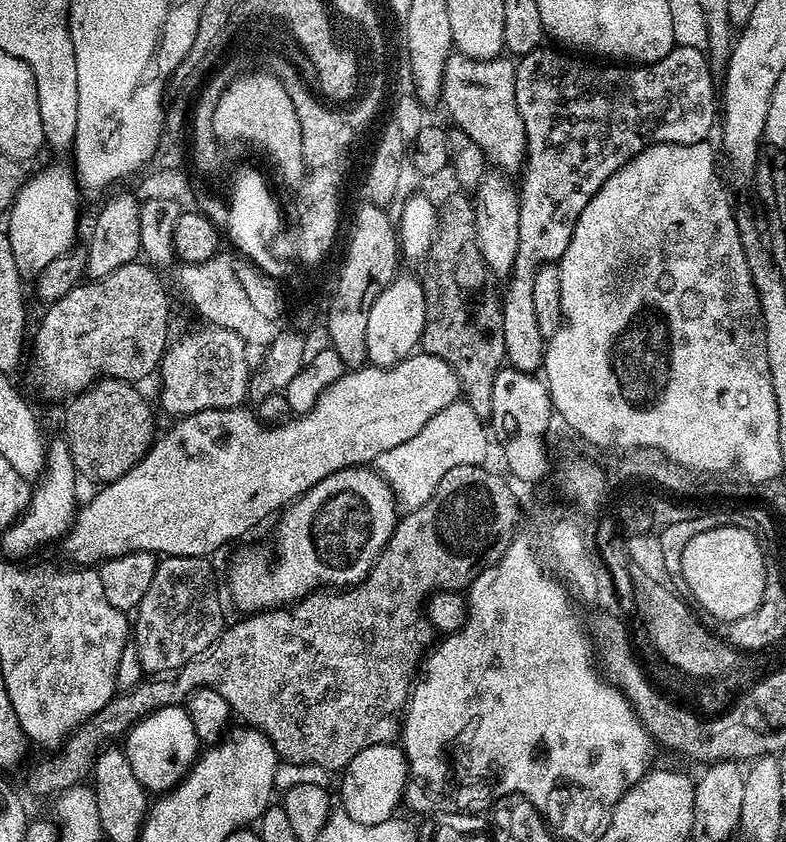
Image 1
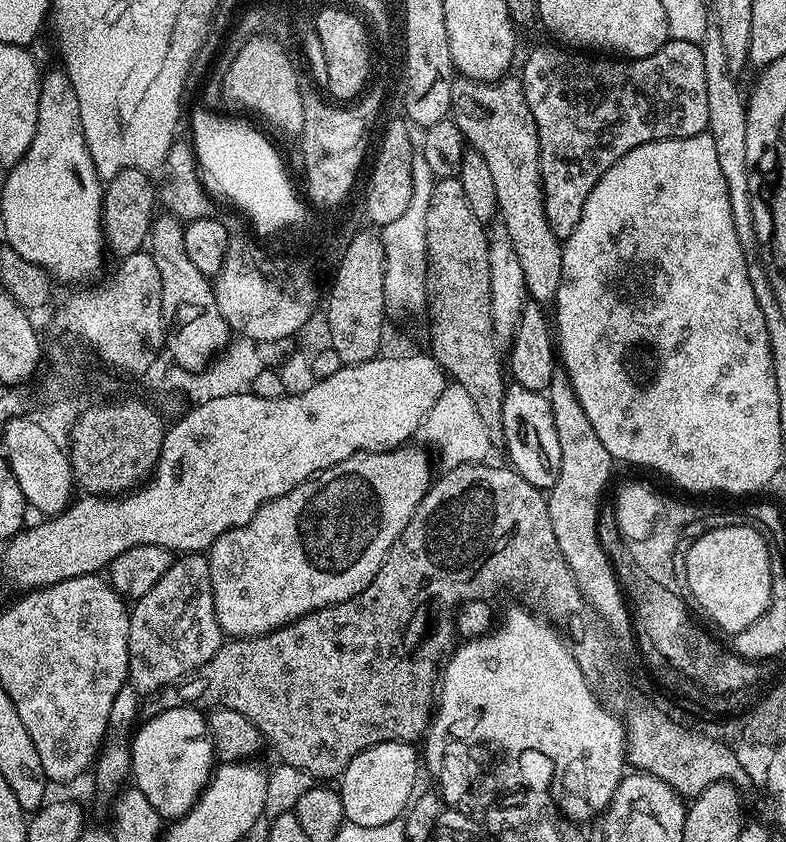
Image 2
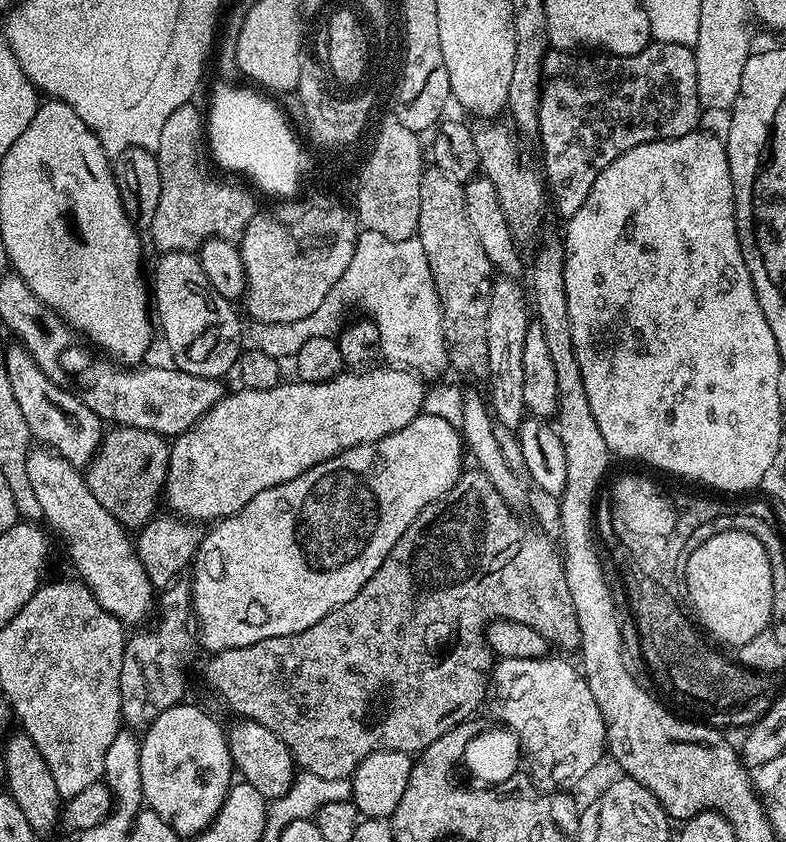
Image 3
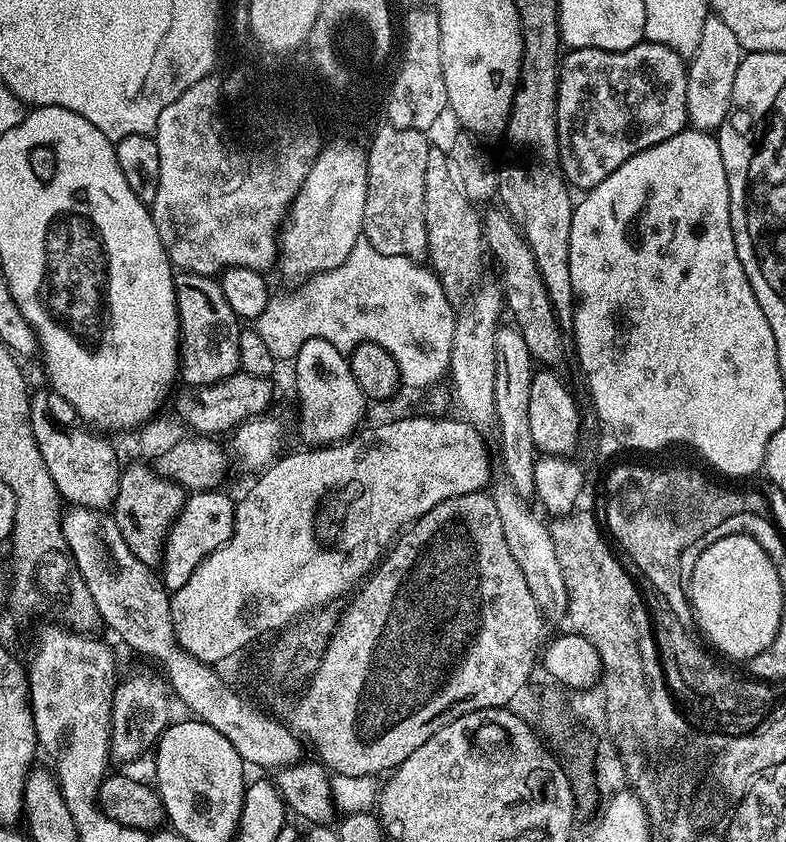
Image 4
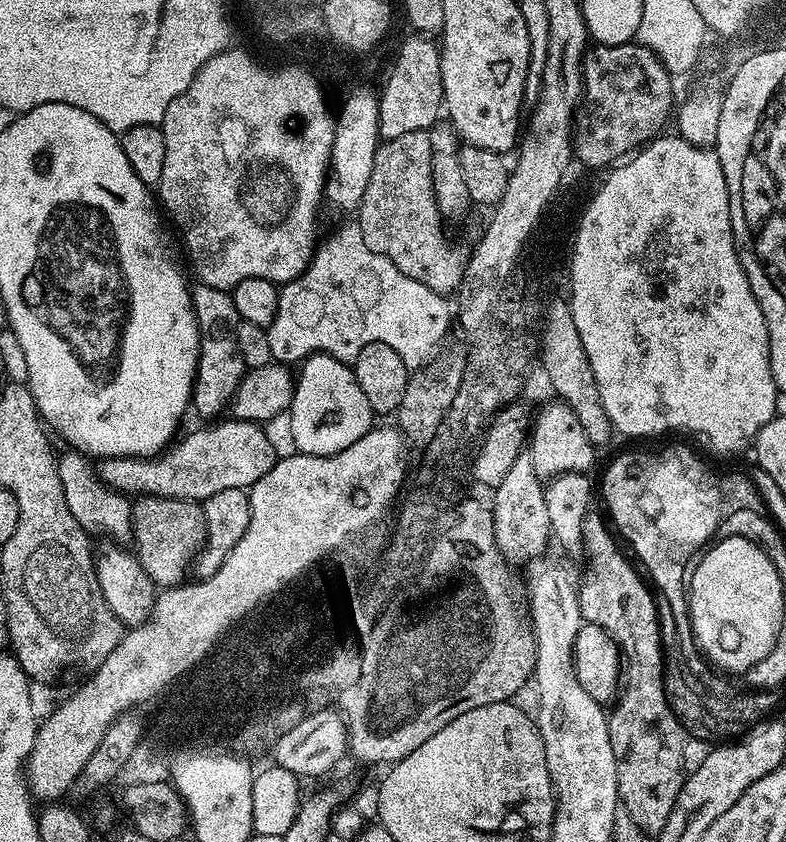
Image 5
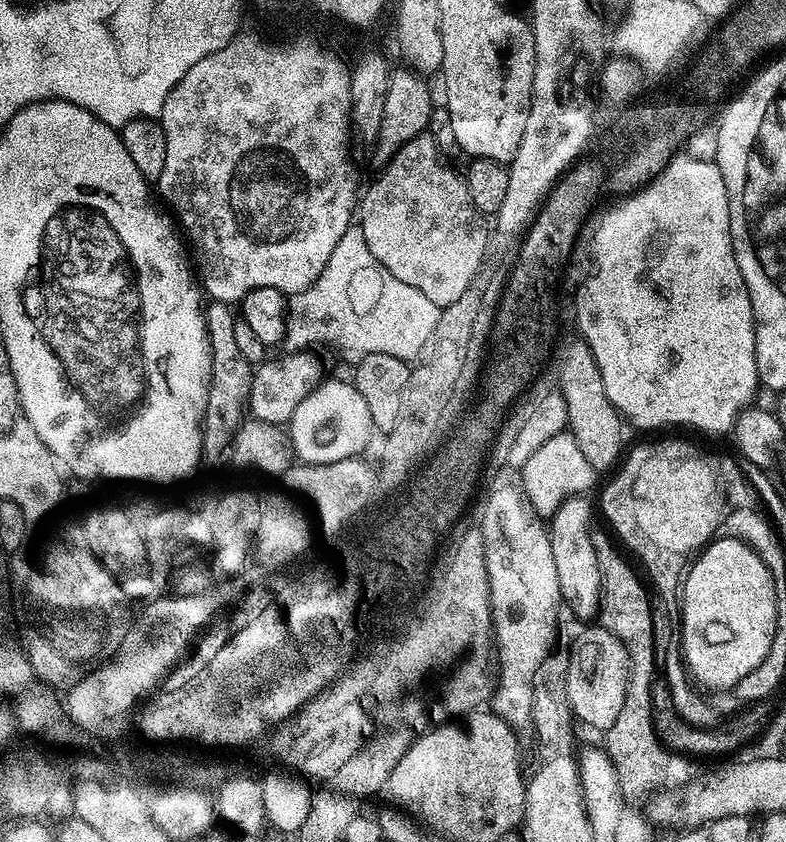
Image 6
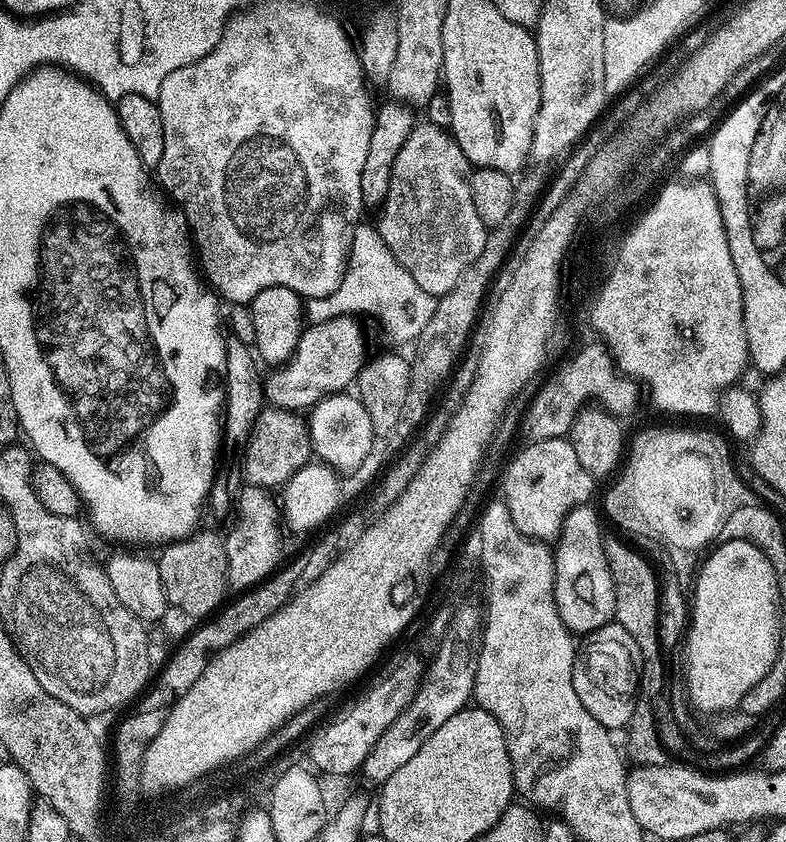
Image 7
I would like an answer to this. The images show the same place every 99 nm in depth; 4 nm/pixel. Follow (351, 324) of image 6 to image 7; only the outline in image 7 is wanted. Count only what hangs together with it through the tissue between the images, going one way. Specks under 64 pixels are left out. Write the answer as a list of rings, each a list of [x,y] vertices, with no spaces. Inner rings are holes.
[[[357,223],[351,231],[352,245],[348,251],[348,266],[338,290],[334,290],[334,294],[326,298],[308,300],[307,319],[312,322],[326,322],[335,316],[373,316],[380,320],[381,326],[394,339],[415,341],[422,334],[422,326],[430,322],[436,309],[437,297],[426,294],[426,290],[422,290],[422,286],[418,286],[418,282],[414,282],[414,278],[410,278],[407,270],[397,262],[394,254],[390,254],[386,242],[382,242],[379,227],[372,225],[371,228],[364,223]]]

